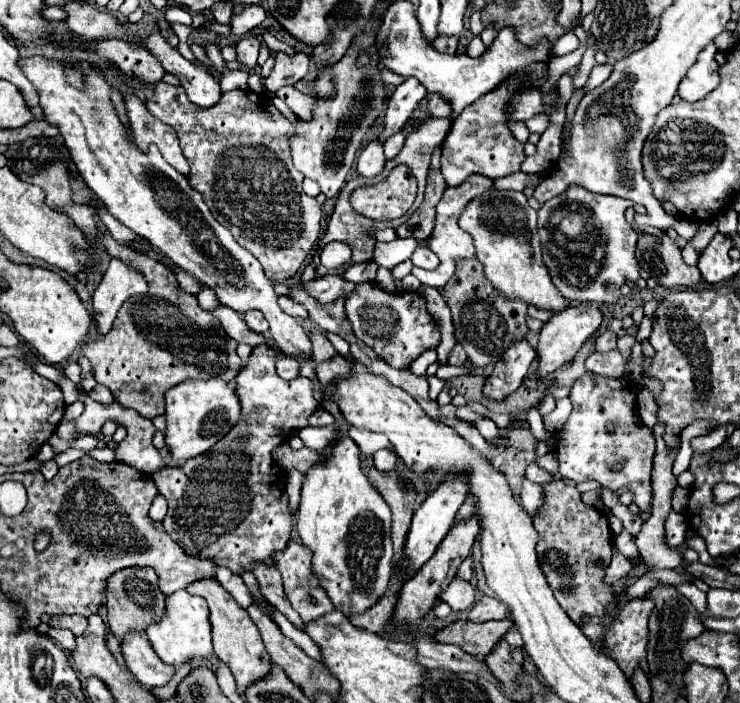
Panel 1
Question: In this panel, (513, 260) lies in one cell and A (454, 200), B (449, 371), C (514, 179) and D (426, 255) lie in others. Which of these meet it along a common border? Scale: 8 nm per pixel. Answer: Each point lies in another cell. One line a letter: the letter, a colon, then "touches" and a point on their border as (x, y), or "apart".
A: touches (465, 230)
B: apart
C: touches (507, 189)
D: apart

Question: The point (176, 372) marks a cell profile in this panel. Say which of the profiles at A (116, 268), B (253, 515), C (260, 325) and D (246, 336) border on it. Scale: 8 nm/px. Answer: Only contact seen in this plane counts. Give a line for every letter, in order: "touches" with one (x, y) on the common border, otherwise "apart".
A: touches (133, 294)
B: touches (239, 372)
C: apart
D: touches (223, 328)

